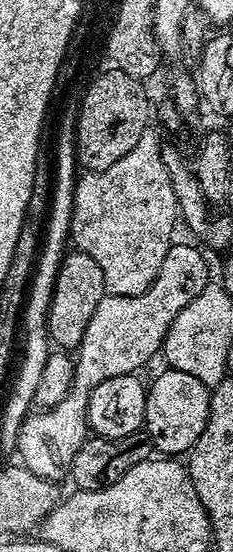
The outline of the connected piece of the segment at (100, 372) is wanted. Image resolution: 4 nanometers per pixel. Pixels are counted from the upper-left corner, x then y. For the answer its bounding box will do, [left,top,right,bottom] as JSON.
[16,240,211,484]

